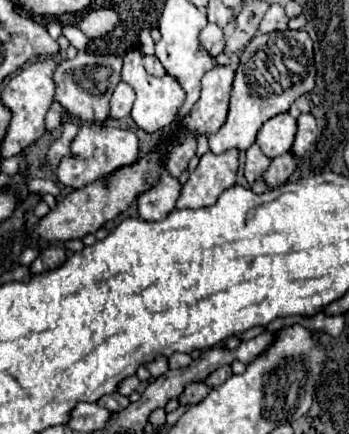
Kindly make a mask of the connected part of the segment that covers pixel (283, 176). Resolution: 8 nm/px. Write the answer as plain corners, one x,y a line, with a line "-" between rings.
286,152
272,160
270,168
264,172
264,180
270,188
274,188
284,184
292,176
294,170
296,170
296,156
292,152

